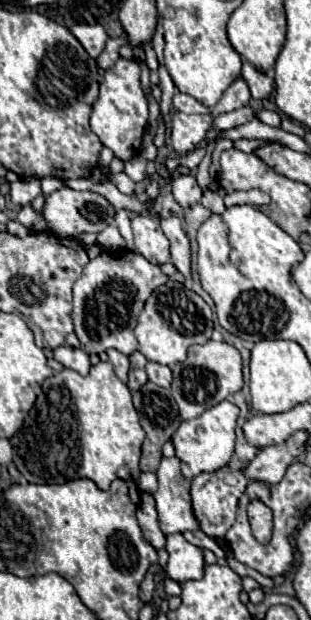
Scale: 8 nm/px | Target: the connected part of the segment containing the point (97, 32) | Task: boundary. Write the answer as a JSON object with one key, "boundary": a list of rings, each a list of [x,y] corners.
{"boundary":[[[76,23],[70,28],[71,33],[79,39],[79,43],[85,47],[85,51],[97,59],[101,51],[105,49],[107,33],[101,25],[87,25],[87,23]]]}

